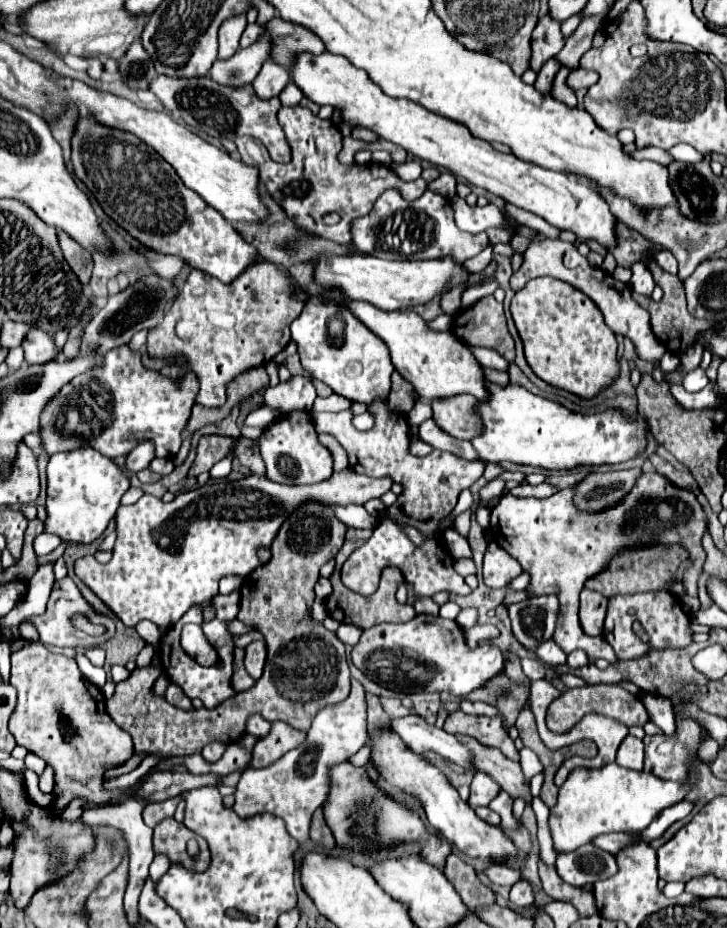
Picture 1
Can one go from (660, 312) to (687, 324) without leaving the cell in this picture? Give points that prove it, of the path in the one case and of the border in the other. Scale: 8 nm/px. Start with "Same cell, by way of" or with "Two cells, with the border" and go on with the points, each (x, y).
Same cell, by way of (678, 315)

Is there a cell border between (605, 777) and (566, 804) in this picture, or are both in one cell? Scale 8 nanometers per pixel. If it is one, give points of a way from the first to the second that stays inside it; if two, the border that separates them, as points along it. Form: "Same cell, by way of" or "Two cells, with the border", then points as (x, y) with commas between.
Same cell, by way of (584, 789)

